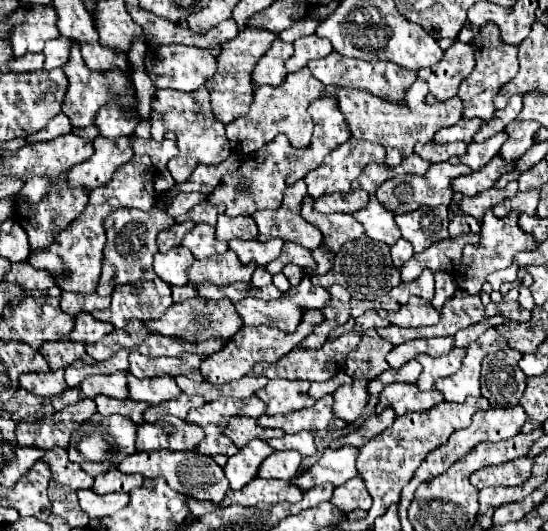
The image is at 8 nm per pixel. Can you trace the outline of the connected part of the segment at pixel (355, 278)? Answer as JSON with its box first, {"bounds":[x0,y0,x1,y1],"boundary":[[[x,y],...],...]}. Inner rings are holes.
{"bounds":[311,237,401,301],"boundary":[[[361,237],[357,241],[345,243],[341,247],[341,251],[337,253],[333,267],[329,269],[329,273],[321,275],[311,275],[311,283],[313,285],[321,285],[321,287],[331,287],[331,285],[341,285],[345,287],[351,297],[367,297],[367,301],[377,301],[383,295],[387,295],[393,287],[397,287],[401,283],[399,279],[399,271],[393,267],[391,263],[391,255],[389,255],[389,245],[371,241],[369,237]],[[381,257],[381,263],[379,263]]]}

